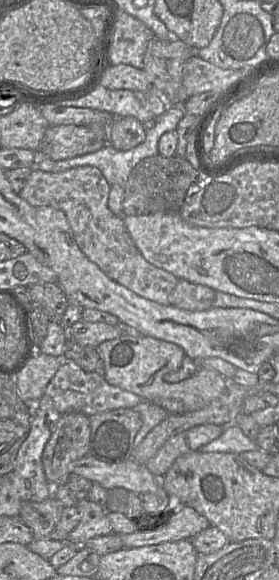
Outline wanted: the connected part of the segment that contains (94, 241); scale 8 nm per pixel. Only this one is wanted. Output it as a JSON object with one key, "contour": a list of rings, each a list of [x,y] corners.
{"contour":[[[78,166],[63,172],[45,172],[34,167],[19,196],[32,206],[50,206],[64,212],[79,248],[110,279],[143,298],[170,305],[170,295],[179,279],[143,257],[122,216],[114,214],[108,207],[110,189],[104,175],[93,166]]]}

